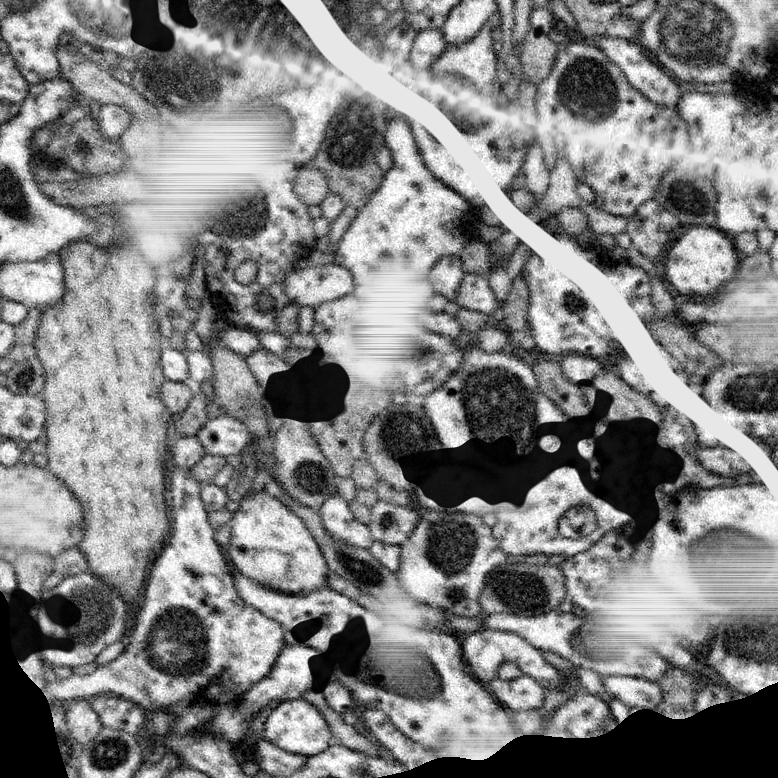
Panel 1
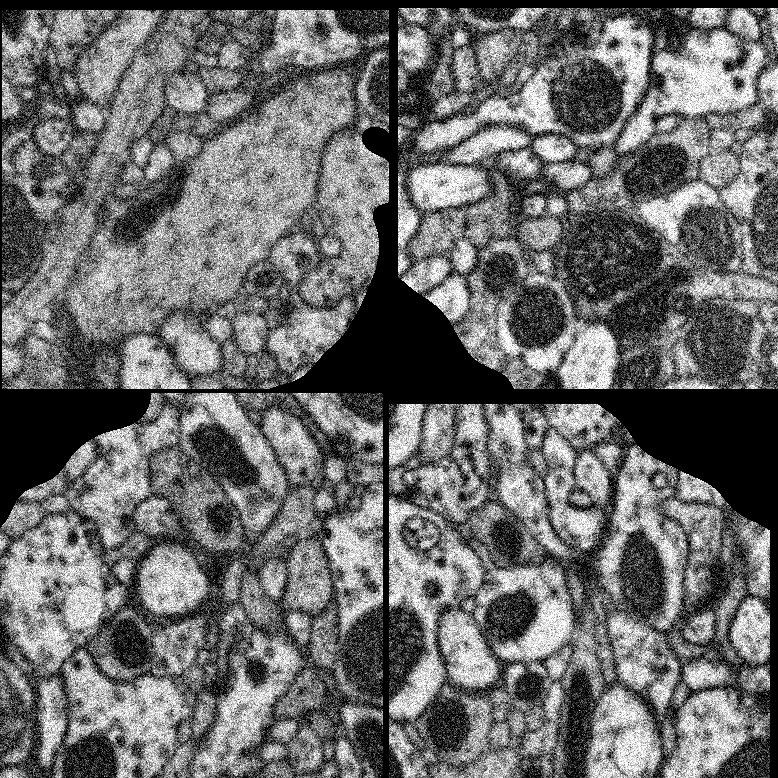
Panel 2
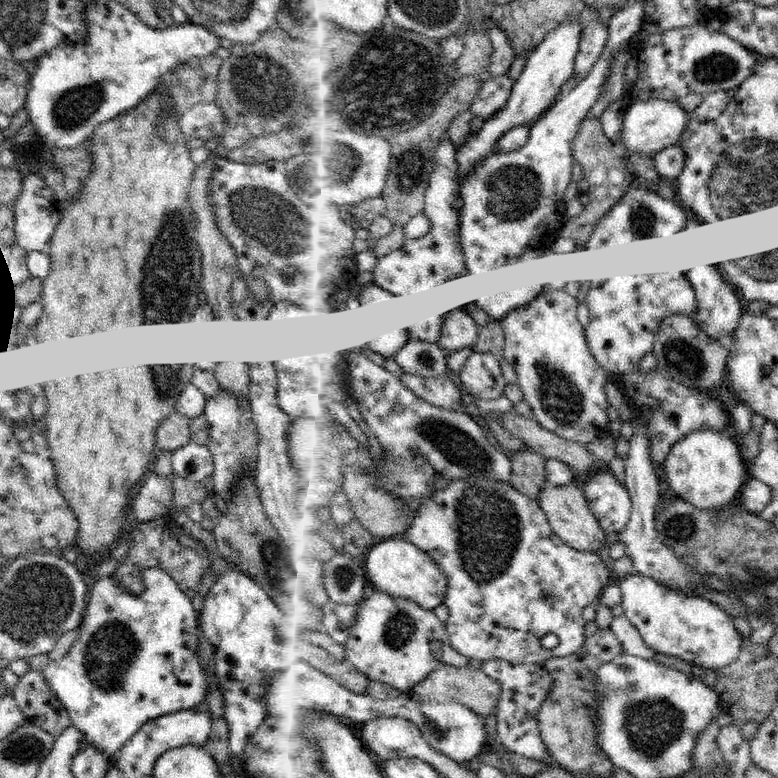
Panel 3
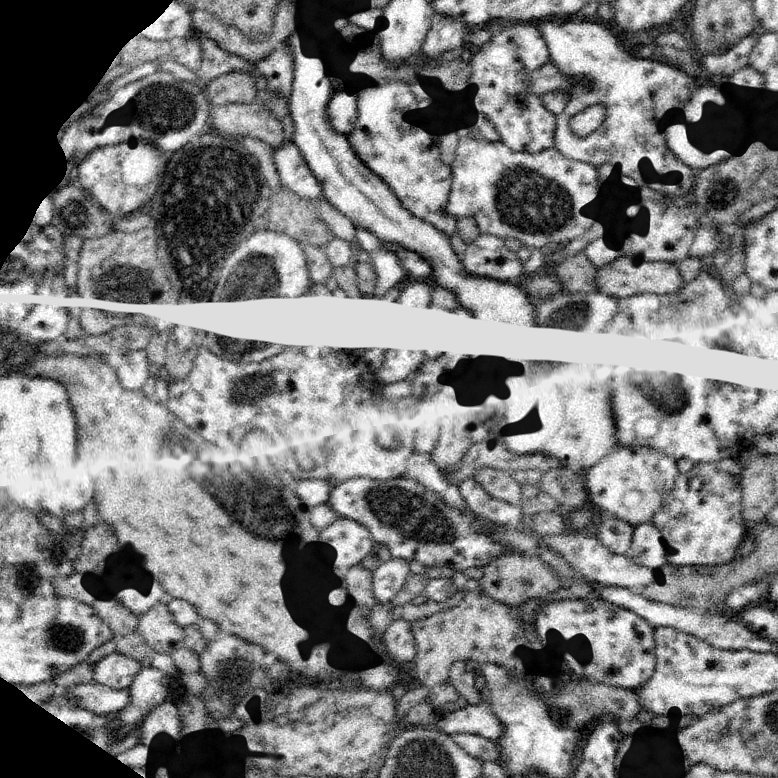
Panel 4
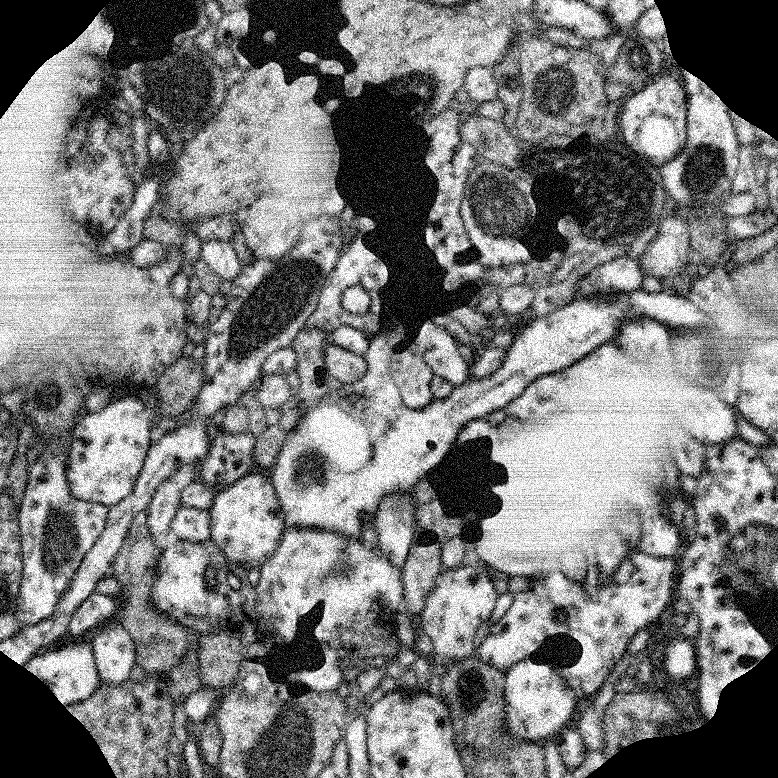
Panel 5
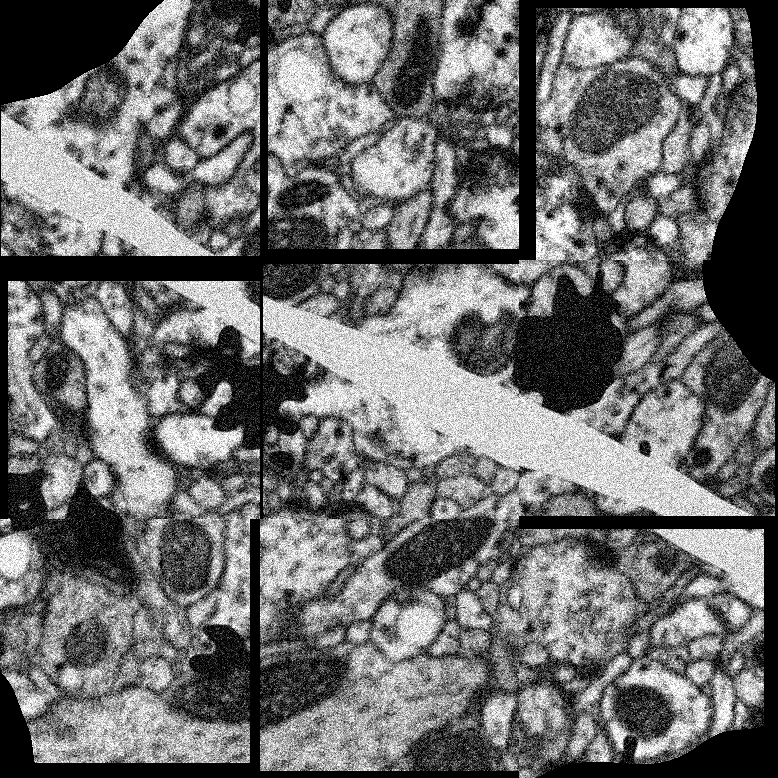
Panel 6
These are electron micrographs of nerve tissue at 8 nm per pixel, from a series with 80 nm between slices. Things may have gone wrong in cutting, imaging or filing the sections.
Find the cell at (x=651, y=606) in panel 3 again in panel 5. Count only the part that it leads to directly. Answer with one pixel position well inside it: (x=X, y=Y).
(x=417, y=777)

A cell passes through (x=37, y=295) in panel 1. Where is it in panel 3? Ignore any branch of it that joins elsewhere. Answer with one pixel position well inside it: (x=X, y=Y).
(x=36, y=212)

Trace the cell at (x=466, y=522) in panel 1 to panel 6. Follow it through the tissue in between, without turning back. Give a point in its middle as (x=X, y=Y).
(x=648, y=271)

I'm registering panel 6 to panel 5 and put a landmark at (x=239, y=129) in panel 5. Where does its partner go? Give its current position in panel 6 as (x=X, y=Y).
(x=411, y=722)

